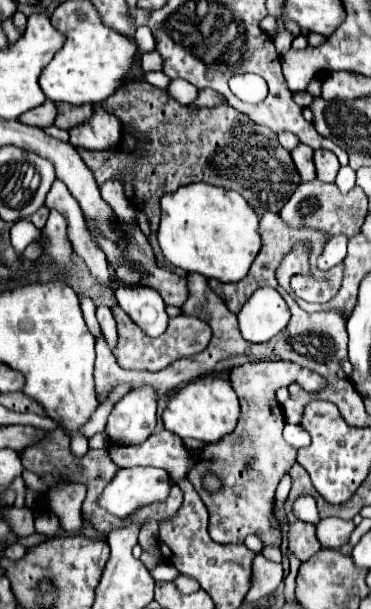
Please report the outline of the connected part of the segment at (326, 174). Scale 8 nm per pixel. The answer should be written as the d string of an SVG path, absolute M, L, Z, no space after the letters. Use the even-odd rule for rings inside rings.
M315 150L315 168L321 182L333 182L339 172L339 160L329 150Z

